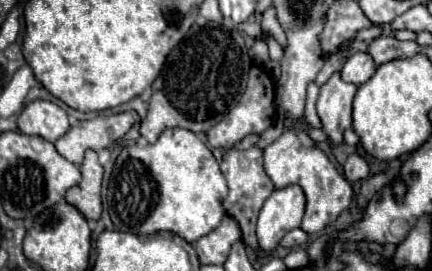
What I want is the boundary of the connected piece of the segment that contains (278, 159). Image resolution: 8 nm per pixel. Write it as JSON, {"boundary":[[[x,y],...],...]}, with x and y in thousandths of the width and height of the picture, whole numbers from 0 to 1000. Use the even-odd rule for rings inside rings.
{"boundary":[[[660,480],[632,531],[613,546],[613,635],[632,664],[637,694],[660,694],[669,679],[692,679],[711,723],[711,768],[701,797],[697,849],[711,863],[743,856],[757,827],[808,768],[817,738],[817,701],[808,672],[780,635],[757,568],[729,539],[729,524],[697,480]]]}

